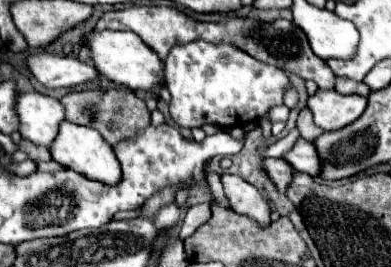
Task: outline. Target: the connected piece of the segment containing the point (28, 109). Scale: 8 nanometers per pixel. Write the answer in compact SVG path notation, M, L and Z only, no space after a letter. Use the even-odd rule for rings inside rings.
M20 93L16 99L16 111L20 117L20 135L36 145L50 147L56 139L60 123L66 119L64 107L58 99L42 93Z

